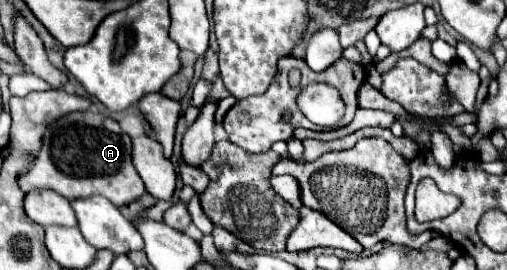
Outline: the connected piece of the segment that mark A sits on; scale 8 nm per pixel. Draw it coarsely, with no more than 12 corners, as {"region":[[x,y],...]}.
{"region":[[74,111],[46,127],[18,187],[66,199],[146,193],[120,125]]}

